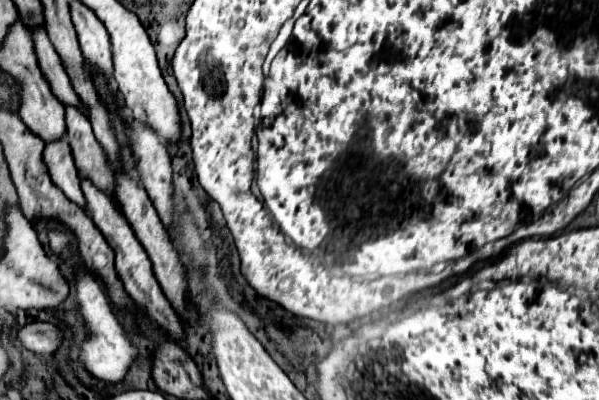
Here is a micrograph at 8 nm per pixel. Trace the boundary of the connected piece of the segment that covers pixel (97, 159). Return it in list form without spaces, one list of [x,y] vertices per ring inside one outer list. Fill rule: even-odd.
[[[65,104],[65,126],[79,174],[89,174],[93,182],[97,180],[101,190],[111,194],[113,174],[109,174],[109,162],[105,162],[105,154],[101,154],[101,146],[97,146],[97,140],[93,138],[89,118],[79,108]]]

